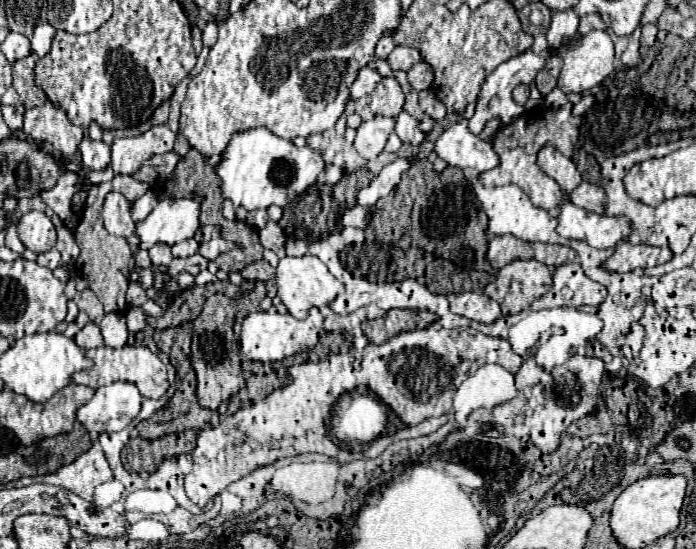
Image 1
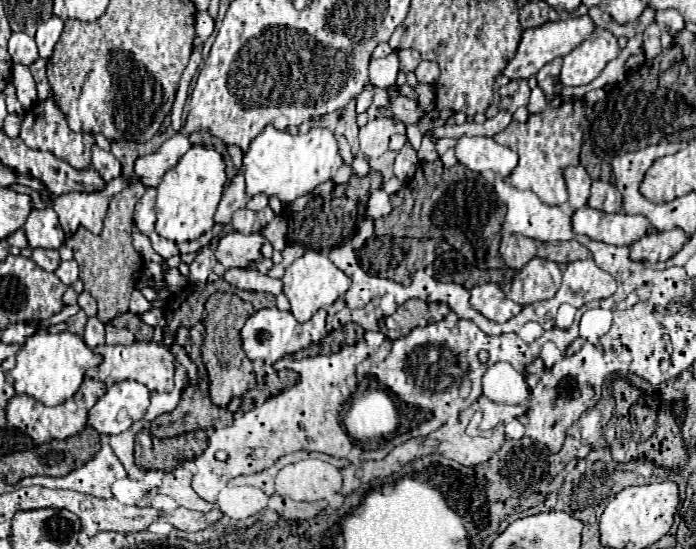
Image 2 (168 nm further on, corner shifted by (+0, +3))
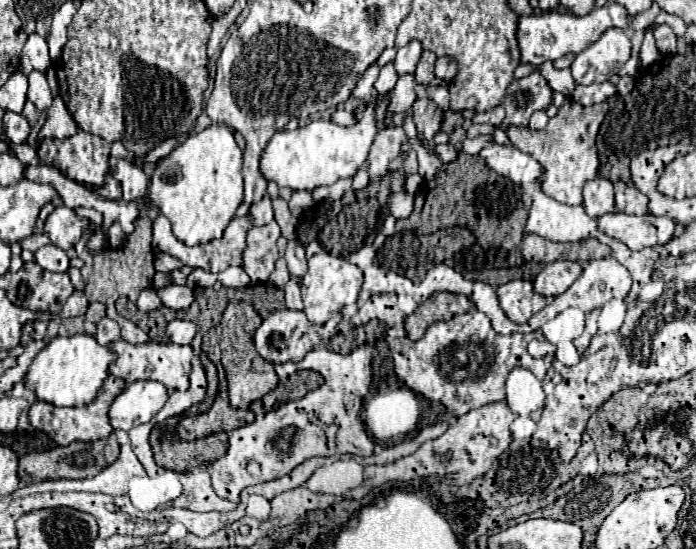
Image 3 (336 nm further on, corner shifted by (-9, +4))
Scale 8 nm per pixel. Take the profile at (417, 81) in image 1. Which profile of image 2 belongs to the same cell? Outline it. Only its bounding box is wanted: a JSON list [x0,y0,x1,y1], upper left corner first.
[415,62,439,84]

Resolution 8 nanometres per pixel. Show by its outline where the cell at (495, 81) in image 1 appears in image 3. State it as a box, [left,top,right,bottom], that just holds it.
[516,3,630,67]

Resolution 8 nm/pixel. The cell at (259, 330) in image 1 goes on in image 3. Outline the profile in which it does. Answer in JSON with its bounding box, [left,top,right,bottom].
[254,309,320,365]

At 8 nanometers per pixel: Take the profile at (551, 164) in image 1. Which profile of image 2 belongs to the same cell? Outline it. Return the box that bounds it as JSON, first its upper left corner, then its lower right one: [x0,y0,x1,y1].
[563,166,591,210]

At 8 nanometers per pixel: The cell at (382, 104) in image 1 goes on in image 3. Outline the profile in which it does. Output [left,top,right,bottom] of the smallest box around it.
[412,99,444,141]

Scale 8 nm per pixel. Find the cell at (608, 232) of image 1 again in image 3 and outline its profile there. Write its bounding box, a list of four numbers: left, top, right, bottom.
[598,213,676,251]

